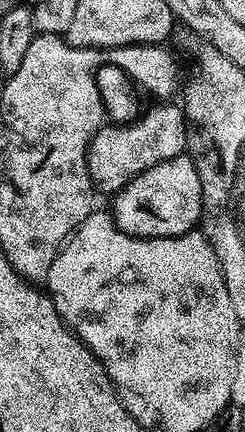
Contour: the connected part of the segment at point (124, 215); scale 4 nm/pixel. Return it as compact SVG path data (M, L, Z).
M185 153L146 169L117 191L110 214L119 231L139 239L169 239L185 235L202 219L202 185L191 155Z

